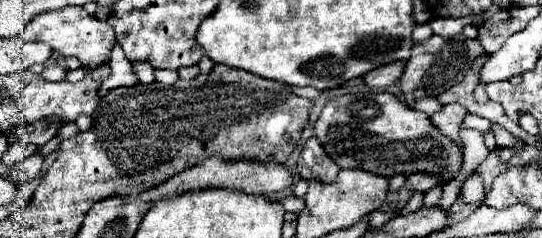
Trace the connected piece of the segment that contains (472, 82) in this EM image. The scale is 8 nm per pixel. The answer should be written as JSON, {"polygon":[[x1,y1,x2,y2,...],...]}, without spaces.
{"polygon":[[484,57,476,59,474,65,472,65,472,69,468,71,468,75,464,77,462,83,450,87,446,93,442,93,442,95,436,97,438,103,442,103,442,105,446,105,446,103,460,103,460,105,464,105,470,113,482,115,482,113,484,113,484,105,478,105,478,103,474,101,472,91,474,91,476,85,478,85,478,75,480,75,480,69,482,69,482,63,484,63,484,61,486,61]]}

